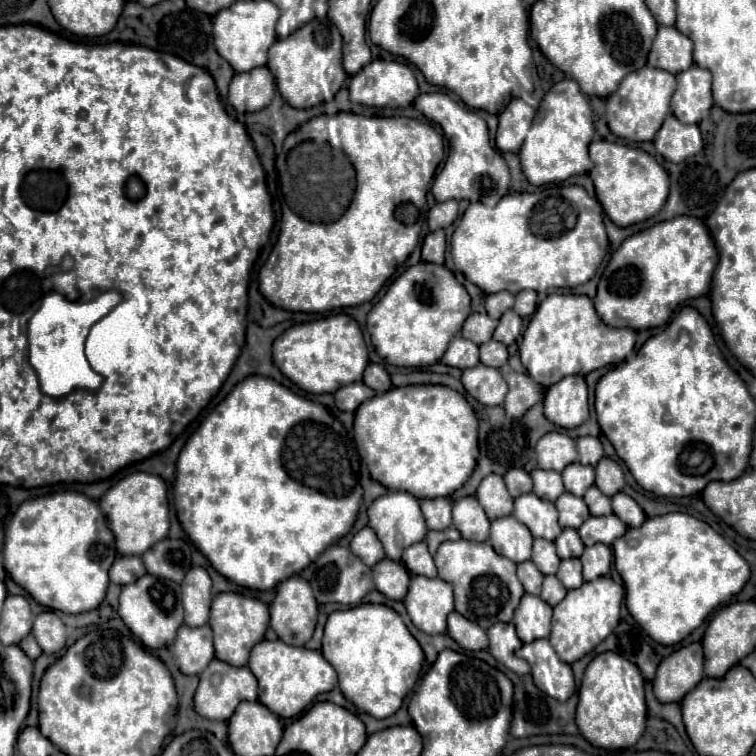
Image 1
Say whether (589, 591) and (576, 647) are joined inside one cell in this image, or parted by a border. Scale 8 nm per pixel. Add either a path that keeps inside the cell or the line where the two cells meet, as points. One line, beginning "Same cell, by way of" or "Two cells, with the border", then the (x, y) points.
Same cell, by way of (577, 620), (583, 638), (577, 648)

